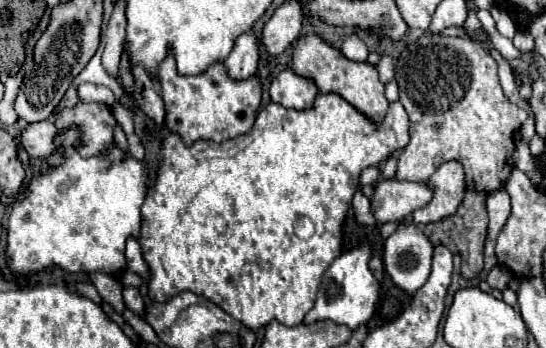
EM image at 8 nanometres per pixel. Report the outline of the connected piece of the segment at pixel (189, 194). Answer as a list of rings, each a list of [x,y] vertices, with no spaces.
[[[335,93],[317,95],[315,101],[313,101],[313,105],[309,109],[301,109],[301,111],[297,111],[297,109],[285,109],[283,105],[269,103],[267,107],[263,107],[257,113],[257,119],[253,123],[253,129],[249,133],[239,135],[235,139],[221,141],[221,143],[203,141],[201,139],[201,141],[195,141],[193,145],[185,145],[179,135],[175,135],[175,133],[169,135],[163,141],[163,147],[161,147],[161,157],[163,157],[161,169],[159,169],[157,179],[155,179],[153,187],[149,189],[149,195],[147,195],[147,199],[145,199],[143,207],[141,207],[143,221],[141,221],[141,239],[139,239],[139,243],[141,243],[143,259],[145,259],[147,267],[149,267],[147,287],[149,287],[151,301],[165,303],[171,297],[179,295],[181,291],[193,291],[197,295],[209,297],[211,301],[219,303],[219,307],[223,307],[229,315],[233,315],[237,321],[241,321],[243,325],[247,325],[253,331],[259,329],[259,327],[265,327],[269,321],[275,321],[275,319],[279,323],[283,323],[283,325],[289,325],[289,327],[299,325],[303,321],[305,313],[315,303],[317,289],[319,289],[319,283],[321,283],[321,277],[323,277],[325,269],[331,265],[331,261],[335,257],[339,257],[342,253],[342,227],[345,221],[345,215],[347,215],[347,209],[351,207],[353,191],[359,185],[361,171],[365,167],[379,165],[393,151],[403,149],[407,143],[409,143],[409,119],[407,119],[407,113],[405,113],[405,109],[403,109],[403,105],[399,101],[397,103],[391,103],[387,111],[387,117],[383,119],[383,123],[381,125],[375,125],[365,115],[361,115],[357,109],[353,109],[343,97],[339,97]]]

